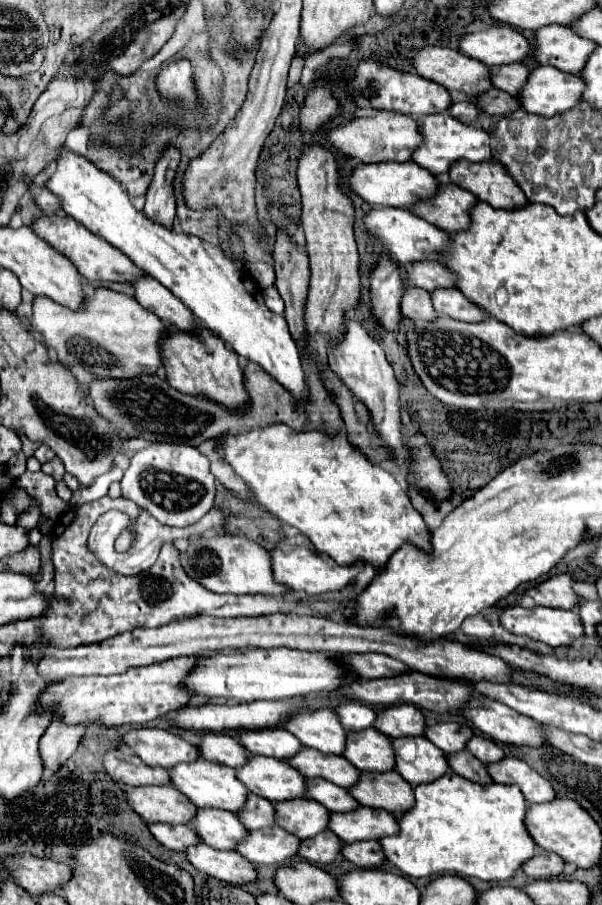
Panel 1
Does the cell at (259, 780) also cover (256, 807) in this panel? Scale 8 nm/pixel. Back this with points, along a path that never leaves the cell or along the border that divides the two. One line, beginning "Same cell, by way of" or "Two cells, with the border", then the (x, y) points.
Two cells, with the border (251, 792), (254, 795), (259, 795), (260, 797), (268, 799), (268, 801), (271, 801), (275, 804)

